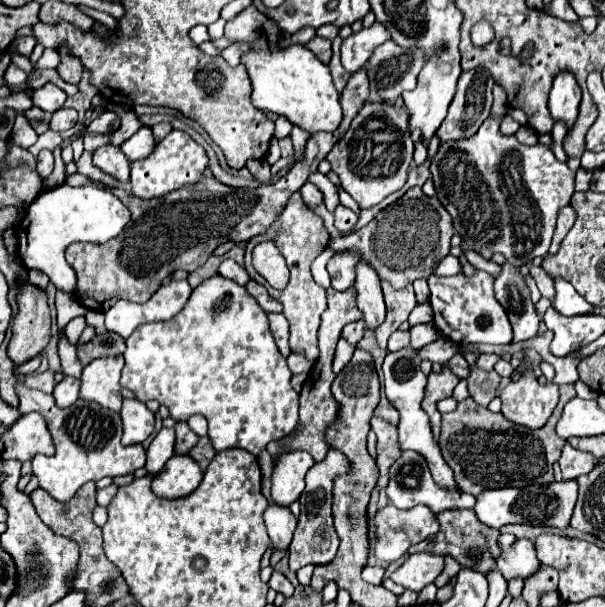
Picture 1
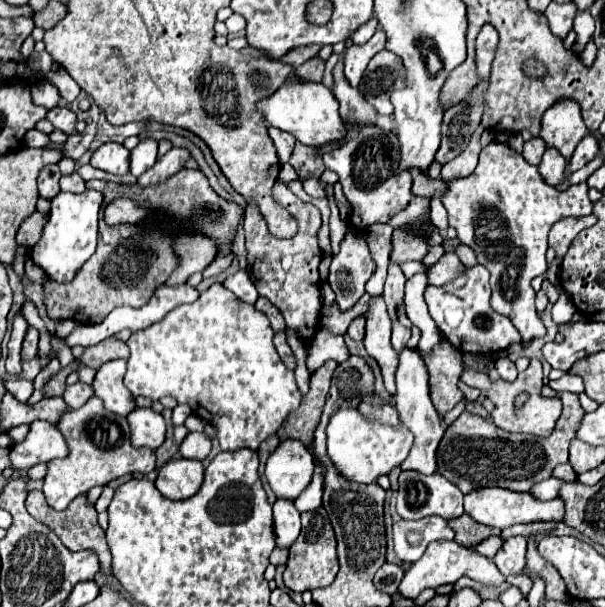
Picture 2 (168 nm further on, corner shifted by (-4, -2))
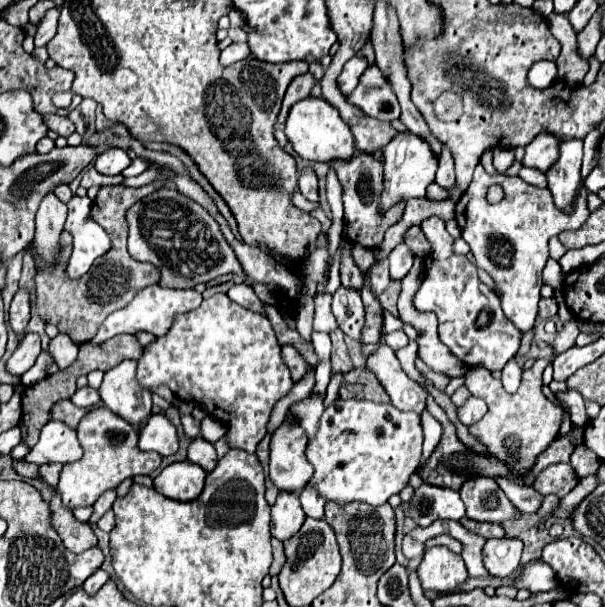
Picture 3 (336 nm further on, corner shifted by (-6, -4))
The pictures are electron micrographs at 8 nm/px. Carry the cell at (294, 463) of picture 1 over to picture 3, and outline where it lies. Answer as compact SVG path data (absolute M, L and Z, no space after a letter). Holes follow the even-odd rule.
M282 424L270 442L270 480L282 492L300 492L314 474L306 458L306 432L300 424Z

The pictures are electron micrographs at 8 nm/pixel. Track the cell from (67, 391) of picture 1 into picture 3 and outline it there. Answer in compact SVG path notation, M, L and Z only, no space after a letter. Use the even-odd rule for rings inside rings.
M84 386L84 388L78 388L70 400L78 408L90 408L90 406L100 402L100 394L98 394L98 390L94 390L90 386Z

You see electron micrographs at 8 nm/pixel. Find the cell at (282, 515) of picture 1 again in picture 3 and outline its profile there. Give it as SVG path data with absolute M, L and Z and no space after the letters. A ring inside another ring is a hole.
M280 492L276 504L272 506L272 536L278 540L292 538L304 524L304 510L300 506L298 494Z

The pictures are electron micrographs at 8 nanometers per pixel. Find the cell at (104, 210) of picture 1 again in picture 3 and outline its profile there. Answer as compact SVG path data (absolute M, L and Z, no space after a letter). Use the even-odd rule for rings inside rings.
M72 196L68 202L68 220L64 230L68 230L74 238L72 254L66 266L66 274L70 278L84 276L92 262L110 250L110 238L100 228L98 222L90 216L92 200L88 196Z

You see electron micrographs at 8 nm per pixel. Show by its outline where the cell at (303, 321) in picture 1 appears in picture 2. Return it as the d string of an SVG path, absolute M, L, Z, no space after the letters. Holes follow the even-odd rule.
M276 182L272 188L274 198L288 208L288 212L298 220L298 234L288 240L274 238L268 232L268 226L258 208L248 204L244 212L244 234L246 234L246 250L248 250L248 274L258 288L260 296L266 296L284 316L286 328L296 330L302 340L312 340L318 316L320 316L320 276L318 264L322 258L322 250L318 246L316 234L320 228L320 212L312 204L304 204L298 196L294 196L288 186Z

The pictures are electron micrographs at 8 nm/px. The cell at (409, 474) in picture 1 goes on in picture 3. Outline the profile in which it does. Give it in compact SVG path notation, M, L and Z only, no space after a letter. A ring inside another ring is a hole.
M422 482L406 510L418 526L430 526L434 520L460 520L464 516L464 502L456 490Z

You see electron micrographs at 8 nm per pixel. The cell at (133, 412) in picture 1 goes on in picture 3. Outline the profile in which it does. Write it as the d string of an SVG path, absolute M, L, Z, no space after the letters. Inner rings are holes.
M152 414L139 430L138 448L142 451L158 452L162 456L174 454L178 450L174 424L162 414Z

